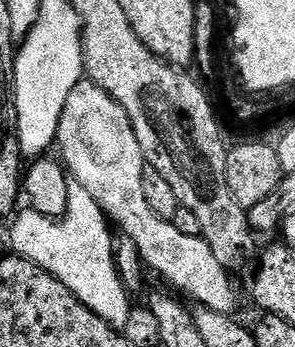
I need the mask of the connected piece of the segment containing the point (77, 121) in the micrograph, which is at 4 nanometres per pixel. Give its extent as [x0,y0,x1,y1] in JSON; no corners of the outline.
[57,80,235,314]

